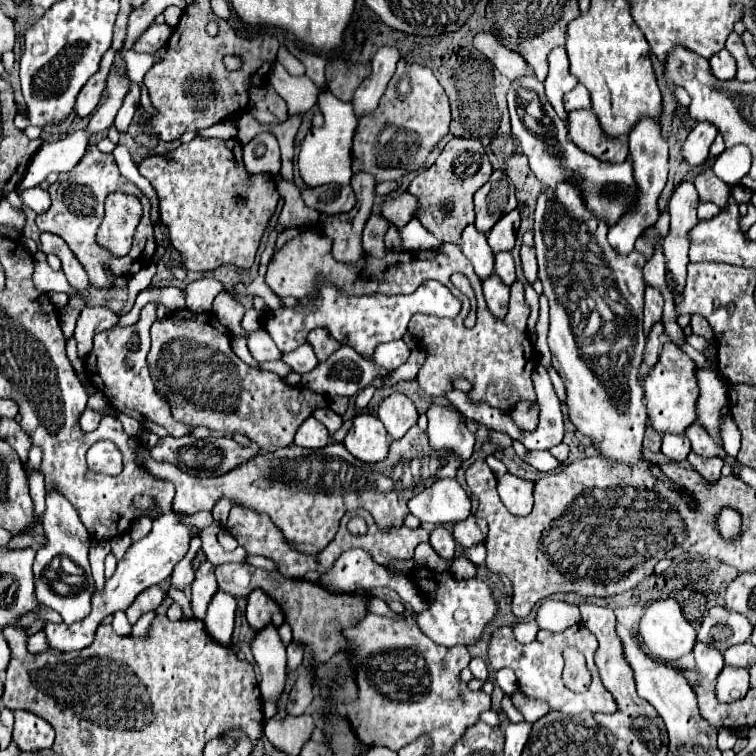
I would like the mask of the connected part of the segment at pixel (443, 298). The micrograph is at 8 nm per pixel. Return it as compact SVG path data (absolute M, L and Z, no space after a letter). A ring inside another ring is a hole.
M322 277L316 279L314 291L300 299L298 305L284 307L280 305L276 311L270 311L263 315L262 327L268 331L272 341L282 353L290 353L298 349L304 341L306 335L316 329L324 327L330 331L330 335L340 343L340 345L352 345L362 357L372 359L376 345L396 341L400 339L406 329L408 321L414 313L434 313L438 317L456 317L460 311L460 301L452 297L452 293L438 281L425 281L418 287L416 293L412 295L346 295L336 287L332 281L324 281Z

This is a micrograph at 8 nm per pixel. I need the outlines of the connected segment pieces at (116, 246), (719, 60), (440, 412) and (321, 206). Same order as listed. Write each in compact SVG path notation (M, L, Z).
M112 193L106 197L106 215L96 233L96 243L112 253L112 257L128 255L136 225L142 217L138 197L126 193Z
M722 49L720 53L716 53L710 59L710 67L712 67L714 77L718 77L718 79L734 79L736 77L736 61L726 49Z
M434 403L428 409L428 435L432 449L450 449L462 461L472 455L476 435L466 429L464 415L450 407Z
M322 185L316 189L304 189L302 199L308 207L314 207L322 213L346 213L356 205L356 193L348 185Z

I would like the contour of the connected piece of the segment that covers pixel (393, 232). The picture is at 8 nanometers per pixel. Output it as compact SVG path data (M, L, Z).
M390 225L387 233L384 237L385 246L390 250L404 250L402 249L402 240L398 233L397 228L394 225Z

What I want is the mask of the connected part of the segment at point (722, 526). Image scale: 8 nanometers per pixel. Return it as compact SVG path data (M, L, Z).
M722 509L716 525L724 537L736 537L740 533L740 513L734 509Z

